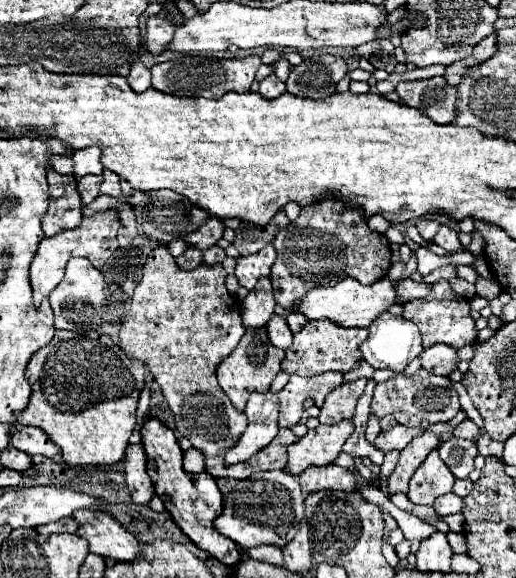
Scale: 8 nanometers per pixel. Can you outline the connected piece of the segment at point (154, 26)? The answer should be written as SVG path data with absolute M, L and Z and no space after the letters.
M151 17L147 21L147 51L151 51L153 55L159 55L161 51L167 49L169 39L173 37L173 25L165 23L165 19L161 17Z

